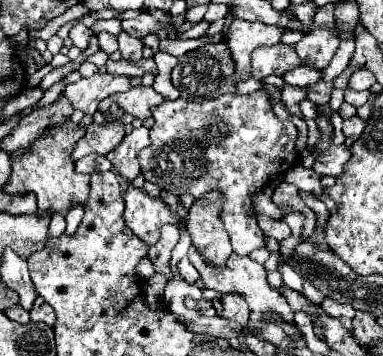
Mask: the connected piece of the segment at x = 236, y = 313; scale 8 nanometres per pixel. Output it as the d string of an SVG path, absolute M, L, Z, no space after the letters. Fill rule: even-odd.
M226 294L226 296L222 296L222 306L224 306L222 314L226 318L232 318L232 320L236 320L240 324L246 324L248 310L246 310L244 298L240 294Z

